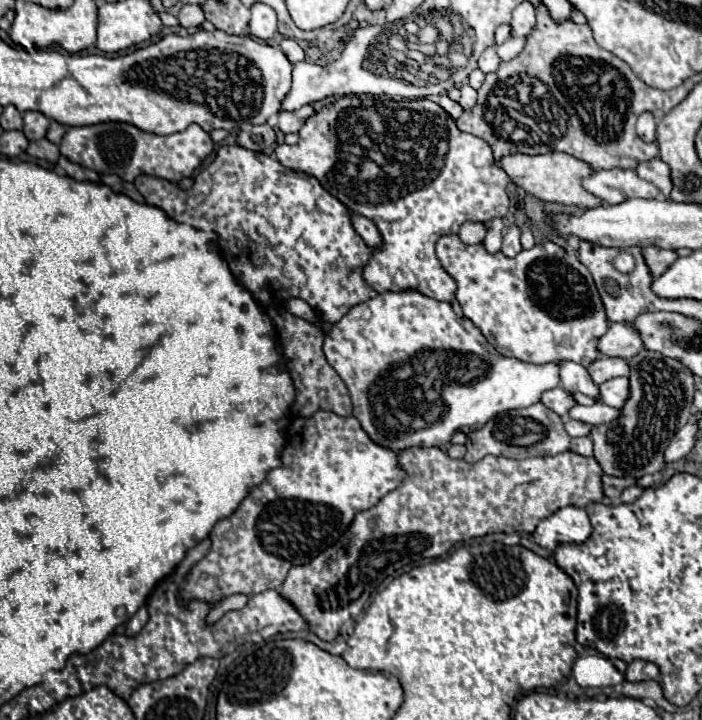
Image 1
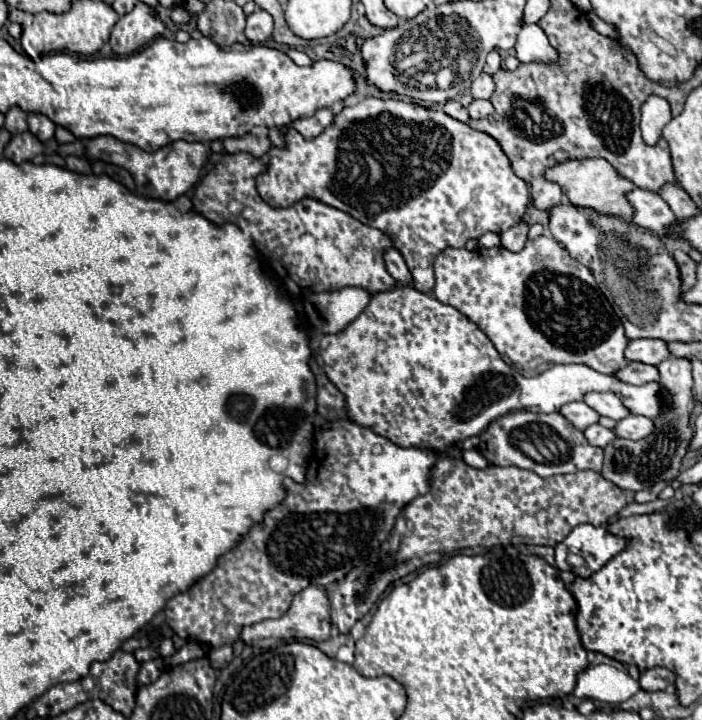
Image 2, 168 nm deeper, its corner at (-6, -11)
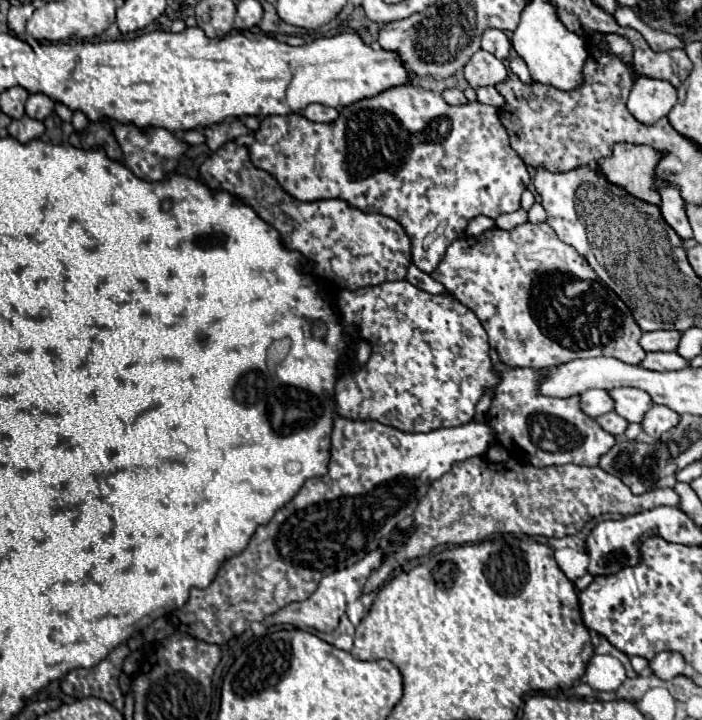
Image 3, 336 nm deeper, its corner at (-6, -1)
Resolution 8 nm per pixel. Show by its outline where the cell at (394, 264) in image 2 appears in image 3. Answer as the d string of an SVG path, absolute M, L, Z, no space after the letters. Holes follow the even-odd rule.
M409 265L407 281L409 281L409 283L413 283L415 287L419 287L419 289L427 291L427 293L433 293L433 295L441 295L441 293L449 295L449 291L447 291L441 283L437 283L435 279L431 279L431 275L423 273L423 271L421 271L421 269L417 269L415 265Z

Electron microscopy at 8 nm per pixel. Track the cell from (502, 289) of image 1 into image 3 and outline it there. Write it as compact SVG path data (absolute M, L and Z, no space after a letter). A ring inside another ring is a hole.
M523 223L519 225L517 229L511 229L511 231L505 231L505 229L489 229L485 231L483 235L479 237L463 237L463 239L457 239L453 241L449 247L447 247L447 253L443 257L443 261L439 263L439 267L431 273L431 277L439 283L445 285L445 289L449 293L453 293L453 297L457 301L461 301L465 307L469 307L477 319L481 321L483 329L487 331L489 335L489 345L499 353L499 359L509 365L509 367L533 367L533 369L549 369L549 367L555 367L555 365L563 365L567 361L573 361L573 359L579 359L579 357L615 357L615 359L621 359L625 363L631 363L631 365L639 365L643 359L645 359L645 351L641 349L639 345L639 337L643 335L641 327L635 323L629 307L617 297L617 293L613 289L609 289L599 277L597 273L589 267L589 263L571 247L571 245L565 245L555 233L553 229L547 225L547 223Z

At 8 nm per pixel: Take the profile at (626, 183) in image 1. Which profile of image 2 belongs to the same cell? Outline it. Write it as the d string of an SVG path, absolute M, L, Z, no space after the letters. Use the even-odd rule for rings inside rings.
M633 189L627 193L627 201L633 207L633 223L643 229L651 229L657 235L665 235L667 227L675 223L675 215L669 209L669 205L653 191L645 189Z

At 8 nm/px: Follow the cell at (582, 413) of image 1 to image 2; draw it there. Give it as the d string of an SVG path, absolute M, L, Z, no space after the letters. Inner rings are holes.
M627 415L625 419L619 419L613 427L613 433L623 439L643 439L651 431L653 431L653 421L641 415Z

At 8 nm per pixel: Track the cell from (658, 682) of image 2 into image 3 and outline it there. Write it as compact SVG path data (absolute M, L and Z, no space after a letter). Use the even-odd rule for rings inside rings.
M663 651L663 653L657 653L649 665L659 679L673 679L683 673L685 659L677 651Z

